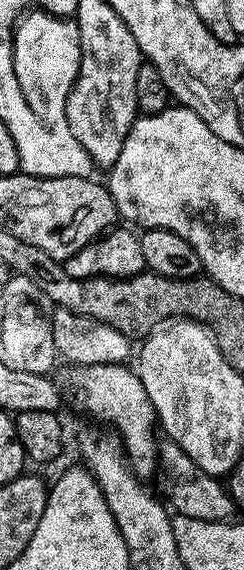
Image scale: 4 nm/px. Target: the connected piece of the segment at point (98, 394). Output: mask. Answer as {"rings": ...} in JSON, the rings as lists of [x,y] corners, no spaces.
{"rings":[[[123,364],[91,365],[88,367],[76,367],[73,373],[75,373],[73,376],[73,386],[76,398],[83,403],[84,410],[93,417],[105,420],[115,426],[113,428],[121,435],[122,445],[125,448],[127,458],[132,454],[158,454],[159,442],[158,439],[155,440],[157,421],[154,406],[151,404],[146,388],[143,387],[142,381],[139,380],[134,369]]]}

